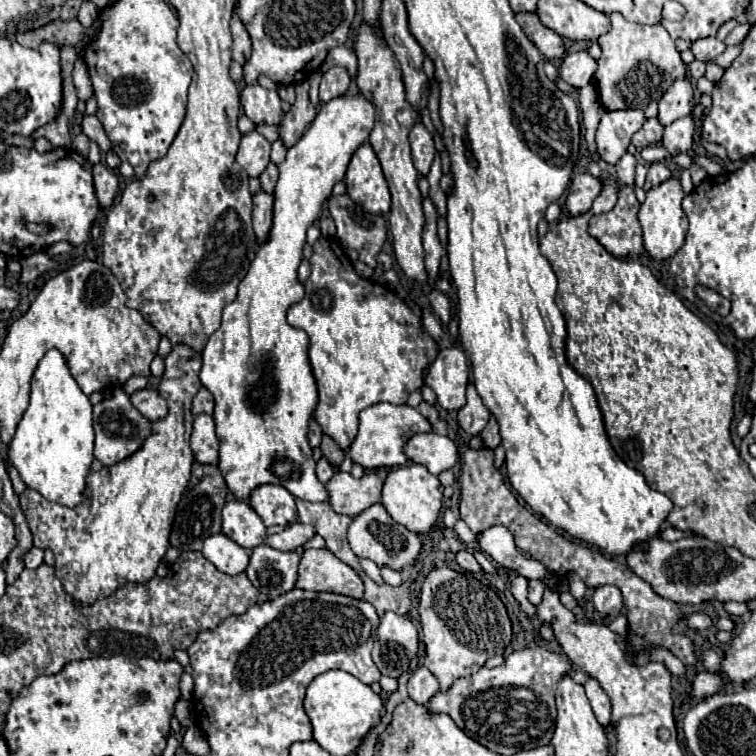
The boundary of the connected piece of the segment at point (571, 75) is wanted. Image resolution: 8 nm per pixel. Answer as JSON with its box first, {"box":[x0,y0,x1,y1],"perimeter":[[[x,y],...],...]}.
{"box":[560,51,596,89],"perimeter":[[[576,51],[564,57],[560,67],[560,77],[572,87],[580,89],[590,83],[594,71],[596,71],[596,59],[592,59],[590,53],[586,51]]]}

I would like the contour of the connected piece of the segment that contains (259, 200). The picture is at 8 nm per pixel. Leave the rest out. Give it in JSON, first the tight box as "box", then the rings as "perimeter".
{"box":[252,191,274,243],"perimeter":[[[260,191],[258,195],[254,195],[254,215],[252,215],[252,223],[254,223],[254,233],[258,237],[258,243],[266,243],[266,239],[270,239],[270,227],[272,227],[272,213],[274,213],[274,197]]]}

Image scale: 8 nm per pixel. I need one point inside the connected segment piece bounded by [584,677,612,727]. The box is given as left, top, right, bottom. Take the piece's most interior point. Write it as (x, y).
(600, 702)

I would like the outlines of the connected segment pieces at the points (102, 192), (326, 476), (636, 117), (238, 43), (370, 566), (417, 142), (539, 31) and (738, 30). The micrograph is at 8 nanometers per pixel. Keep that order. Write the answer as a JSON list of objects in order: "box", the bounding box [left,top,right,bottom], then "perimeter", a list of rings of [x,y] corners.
[{"box":[94,163,118,207],"perimeter":[[[98,163],[94,165],[94,187],[100,199],[100,207],[110,207],[118,193],[118,177],[106,165]]]},{"box":[316,459,334,483],"perimeter":[[[320,459],[318,461],[318,465],[316,465],[316,475],[318,475],[318,479],[322,481],[322,483],[328,483],[330,479],[332,479],[332,475],[334,475],[334,471],[332,471],[332,467],[330,467],[330,463],[328,463],[328,459]]]},{"box":[596,109,646,163],"perimeter":[[[640,109],[606,111],[596,129],[596,151],[606,163],[616,163],[628,149],[632,135],[644,125],[646,115]]]},{"box":[230,11,252,65],"perimeter":[[[234,11],[232,13],[232,23],[230,23],[230,29],[232,29],[232,37],[234,37],[234,47],[232,47],[232,59],[238,61],[240,65],[246,63],[246,59],[250,57],[250,51],[252,51],[252,43],[250,43],[250,35],[244,27],[244,23],[240,21],[238,13]]]},{"box":[360,559,384,585],"perimeter":[[[362,559],[360,561],[360,565],[362,565],[362,569],[364,569],[364,573],[374,581],[374,583],[378,583],[378,585],[384,585],[384,579],[382,579],[382,575],[380,575],[380,569],[372,563],[372,561],[368,561],[368,559]]]},{"box":[410,123,436,175],"perimeter":[[[416,123],[412,127],[412,131],[410,131],[410,147],[412,147],[414,167],[418,169],[418,173],[428,175],[430,165],[432,165],[434,155],[436,155],[436,149],[434,149],[434,141],[432,141],[430,131],[422,123]]]},{"box":[516,13,566,59],"perimeter":[[[518,13],[516,21],[546,59],[560,59],[566,53],[562,37],[556,31],[544,27],[536,13]]]},{"box":[726,23,750,45],"perimeter":[[[746,23],[746,25],[736,25],[736,27],[730,31],[730,35],[726,37],[726,45],[736,45],[736,43],[744,41],[744,37],[748,35],[748,31],[750,31],[750,25],[748,25],[748,23]]]}]

